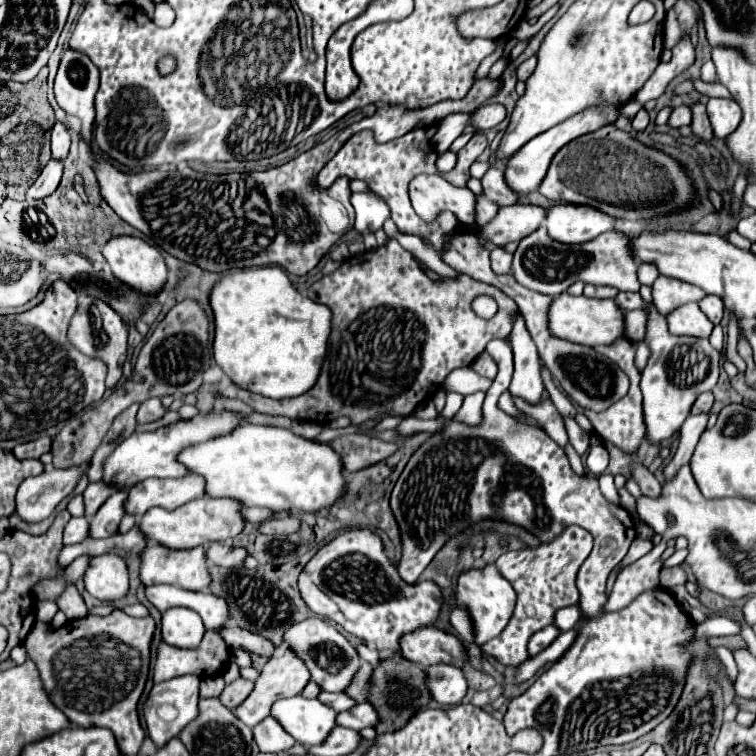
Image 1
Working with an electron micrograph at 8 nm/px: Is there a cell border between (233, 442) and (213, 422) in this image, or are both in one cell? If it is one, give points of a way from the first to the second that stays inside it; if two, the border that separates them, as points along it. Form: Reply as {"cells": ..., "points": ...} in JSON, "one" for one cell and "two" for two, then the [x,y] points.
{"cells":"two","points":[[184,449],[195,444],[205,443],[207,440],[212,440],[217,436],[227,435],[243,422]]}

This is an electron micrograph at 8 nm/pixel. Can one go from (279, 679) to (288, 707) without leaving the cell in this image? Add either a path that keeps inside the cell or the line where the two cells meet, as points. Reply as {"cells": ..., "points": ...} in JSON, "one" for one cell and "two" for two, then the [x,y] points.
{"cells":"two","points":[[270,715],[272,705],[277,700],[282,700],[283,698],[291,698],[291,696],[298,696],[299,694],[301,694]]}

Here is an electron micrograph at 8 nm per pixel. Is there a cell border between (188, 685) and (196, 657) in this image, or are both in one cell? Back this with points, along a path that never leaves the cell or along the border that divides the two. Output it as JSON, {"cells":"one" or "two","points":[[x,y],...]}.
{"cells":"two","points":[[155,683],[173,679],[175,676],[197,675],[200,678]]}

